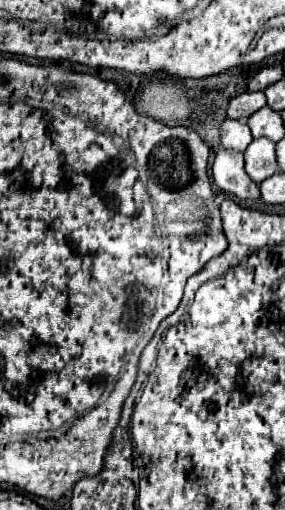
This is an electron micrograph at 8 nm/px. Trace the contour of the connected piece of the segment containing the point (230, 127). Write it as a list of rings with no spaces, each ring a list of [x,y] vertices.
[[[227,118],[221,128],[221,146],[223,148],[231,148],[231,150],[239,150],[239,152],[245,152],[245,148],[251,144],[253,136],[249,132],[249,126],[241,120],[231,120]]]

